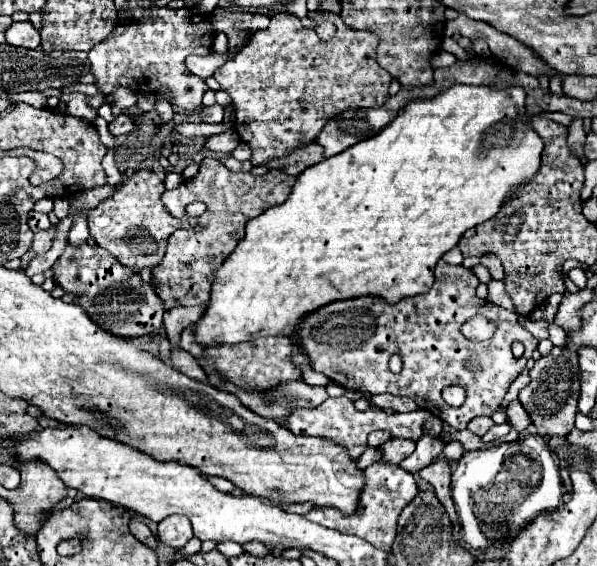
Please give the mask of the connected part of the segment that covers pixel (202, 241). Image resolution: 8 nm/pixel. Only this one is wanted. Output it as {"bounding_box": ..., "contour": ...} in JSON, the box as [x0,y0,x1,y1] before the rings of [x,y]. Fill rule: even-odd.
{"bounding_box":[151,157,295,309],"contour":[[[207,157],[201,161],[201,169],[197,177],[183,181],[177,189],[165,191],[161,199],[167,211],[173,217],[179,217],[191,225],[191,229],[179,229],[169,237],[165,257],[159,269],[155,269],[155,273],[151,275],[153,283],[159,285],[157,295],[163,299],[165,309],[173,309],[175,305],[191,307],[191,305],[207,303],[211,297],[215,271],[237,247],[237,241],[243,239],[245,223],[261,215],[265,209],[283,203],[291,193],[293,185],[295,185],[295,177],[279,169],[269,169],[261,177],[253,173],[233,173],[219,159]],[[193,199],[203,201],[207,205],[207,211],[195,219],[187,217],[183,211],[185,205]],[[195,227],[201,227],[201,231],[195,231]]]}

